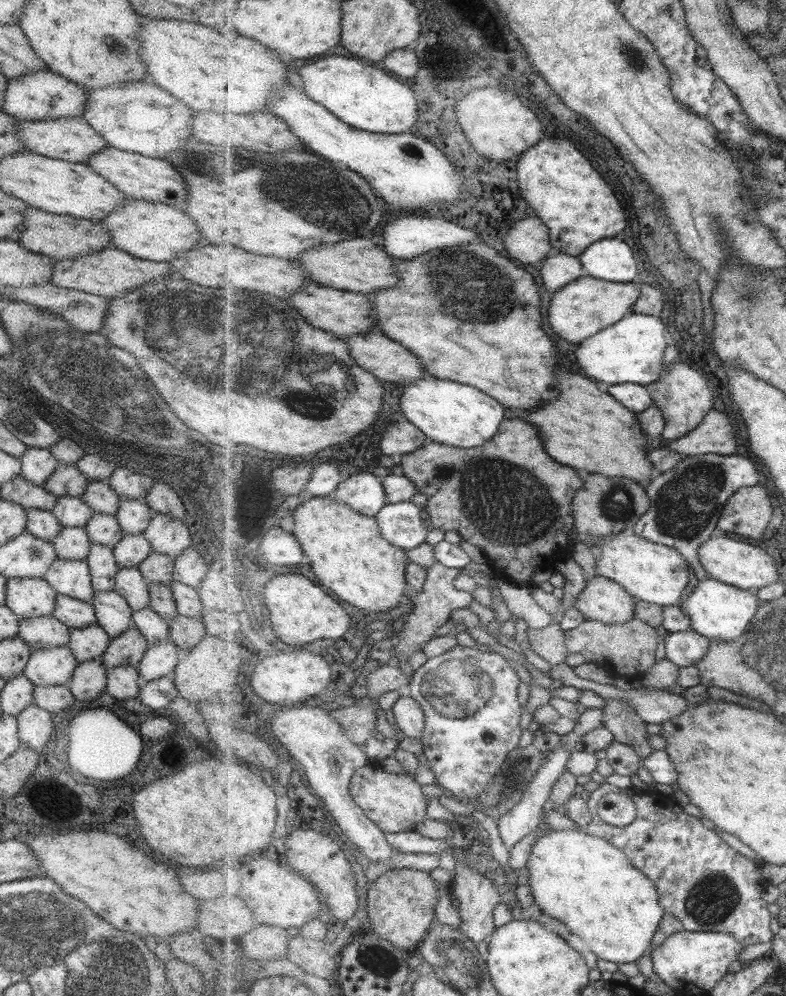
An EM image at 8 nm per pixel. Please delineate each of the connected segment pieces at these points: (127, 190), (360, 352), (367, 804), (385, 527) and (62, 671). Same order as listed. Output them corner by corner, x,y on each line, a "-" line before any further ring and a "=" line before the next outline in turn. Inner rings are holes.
106,146
101,152
91,155
85,164
131,199
168,204
178,209
185,207
188,195
186,182
176,168
171,167
171,164
164,158
149,158
=
381,330
362,332
355,336
343,337
350,344
350,349
355,360
369,373
373,373
381,381
400,382
409,384
421,380
428,374
427,367
424,368
423,361
416,354
413,354
401,343
395,342
=
365,765
353,776
350,791
355,802
382,831
395,833
415,831
416,826
428,818
429,804
423,792
423,784
411,777
411,774
389,773
=
413,502
387,503
376,516
383,536
405,551
417,548
427,540
430,529
424,507
=
53,647
31,651
23,676
34,686
65,684
71,678
78,662
68,647

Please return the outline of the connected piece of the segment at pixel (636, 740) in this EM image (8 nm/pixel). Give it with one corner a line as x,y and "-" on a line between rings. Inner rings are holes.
606,700
603,710
606,714
605,727
615,736
616,741
634,748
642,760
656,751
649,744
647,723
630,702

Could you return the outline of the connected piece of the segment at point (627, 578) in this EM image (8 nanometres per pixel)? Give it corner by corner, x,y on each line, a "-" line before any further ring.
633,530
606,536
597,546
601,547
601,556
595,561
597,576
622,584
637,601
663,608
681,604
683,592
691,582
692,566
678,549
637,536

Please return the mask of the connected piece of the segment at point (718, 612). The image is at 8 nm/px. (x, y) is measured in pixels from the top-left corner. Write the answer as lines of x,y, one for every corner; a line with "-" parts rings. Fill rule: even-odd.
709,578
698,582
681,608
691,618
692,628
698,633
709,640
717,639
729,643
729,641
739,641
746,633
747,627
755,619
761,604
755,591
745,591
725,584
721,580

